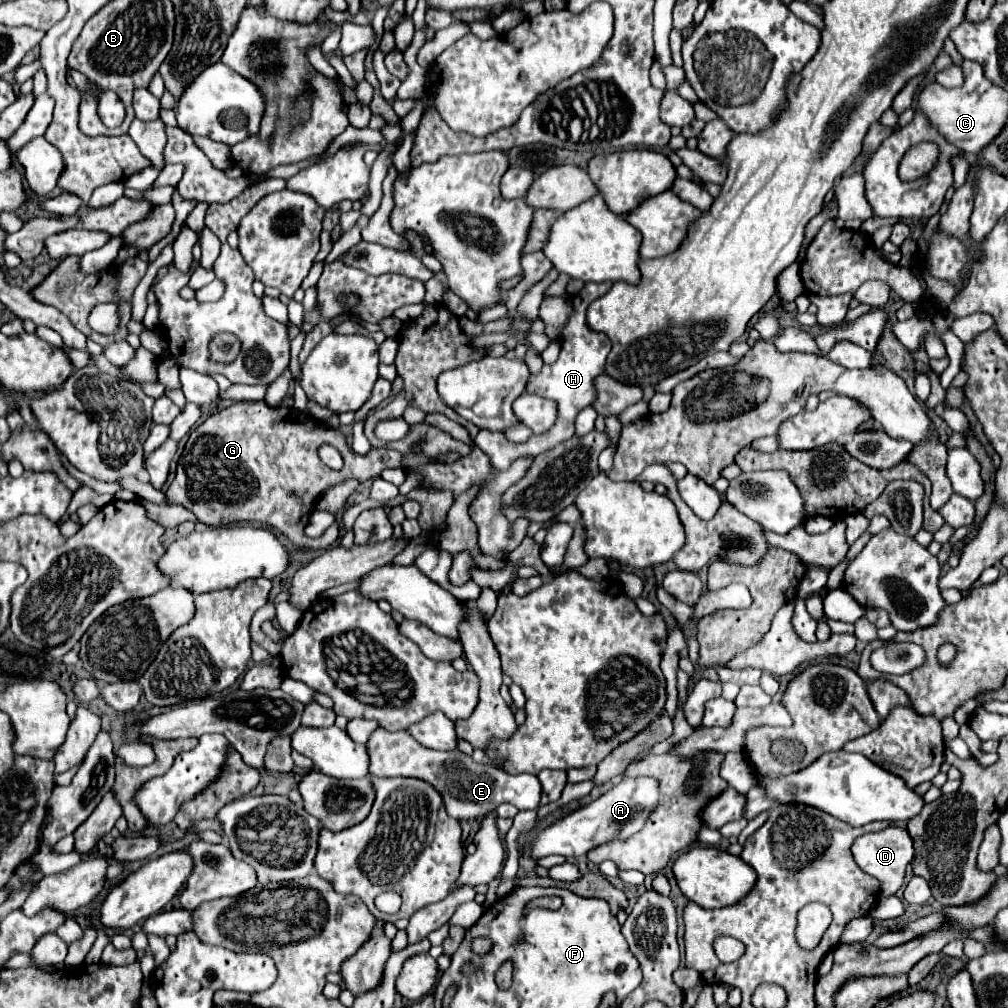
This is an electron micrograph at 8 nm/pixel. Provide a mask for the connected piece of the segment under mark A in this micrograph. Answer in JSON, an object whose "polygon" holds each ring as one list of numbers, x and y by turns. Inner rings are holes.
{"polygon":[[637,777,637,779,623,779,613,789,603,793,599,799,591,801,589,805,577,809,575,813,567,815,565,819,549,825,547,829,539,831,529,843,529,855,533,861,539,861,547,855,565,855,565,857,579,857,585,855,589,849,607,843,611,839,625,839,637,833,649,813,655,809,659,799,657,781,651,777]]}

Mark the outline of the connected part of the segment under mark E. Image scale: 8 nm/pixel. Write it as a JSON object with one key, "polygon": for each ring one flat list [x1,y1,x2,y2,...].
{"polygon":[[377,727,369,741,369,775,375,777,415,777,435,785,443,797,443,805,447,815,463,821,463,819,483,819,487,813,493,813,499,805,511,803,517,809,535,809,541,799,541,783,535,775,509,775,503,769,495,769,487,763,477,763,473,757,453,751,435,751,419,745,407,731,387,731]]}

